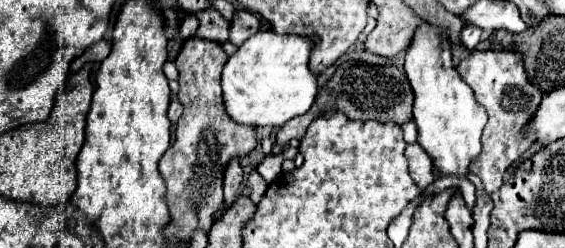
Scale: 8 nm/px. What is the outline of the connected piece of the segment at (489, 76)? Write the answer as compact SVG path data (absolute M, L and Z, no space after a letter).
M474 51L458 65L458 71L472 87L476 99L488 109L488 123L482 133L482 151L470 169L484 181L484 189L494 193L502 185L504 171L534 143L534 139L524 139L522 131L534 117L544 91L528 81L522 53L518 51Z

